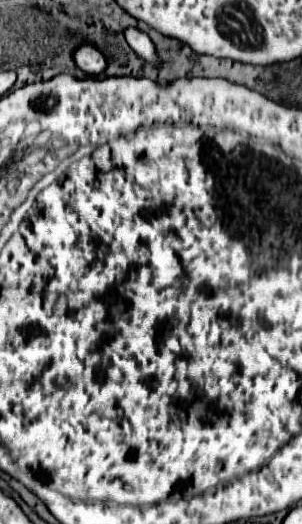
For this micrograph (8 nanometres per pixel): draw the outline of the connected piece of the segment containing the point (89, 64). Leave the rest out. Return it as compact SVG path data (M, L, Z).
M83 45L79 51L75 51L75 63L87 75L101 75L107 69L105 57L99 51L95 51L95 47L87 47L87 45Z

